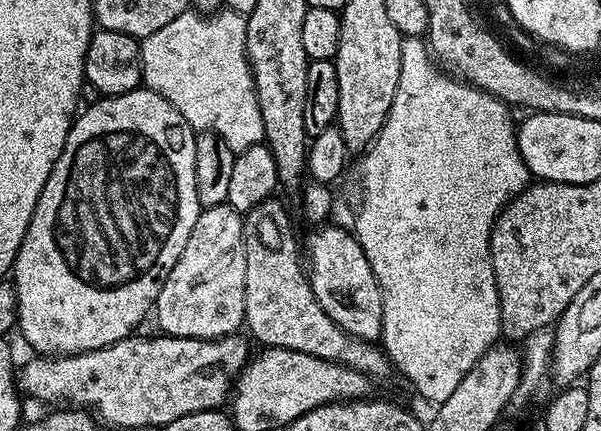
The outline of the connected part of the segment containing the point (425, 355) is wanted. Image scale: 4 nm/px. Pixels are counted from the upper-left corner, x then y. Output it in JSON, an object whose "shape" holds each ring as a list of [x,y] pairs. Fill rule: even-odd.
{"shape":[[[419,36],[402,39],[402,66],[398,74],[398,90],[394,90],[394,102],[390,106],[390,114],[376,135],[376,139],[368,145],[360,160],[360,209],[356,212],[356,241],[366,254],[366,262],[370,262],[370,270],[374,270],[374,278],[380,287],[384,303],[384,335],[382,347],[388,353],[393,369],[401,372],[412,383],[412,388],[432,406],[446,402],[462,382],[468,371],[478,362],[488,348],[501,339],[500,330],[500,295],[494,278],[494,270],[490,259],[490,234],[500,215],[500,209],[508,203],[510,194],[524,191],[530,183],[530,173],[526,162],[520,157],[517,142],[517,125],[513,122],[509,105],[496,99],[481,88],[474,88],[459,79],[450,80],[438,71],[432,70],[434,65],[430,49]]]}

